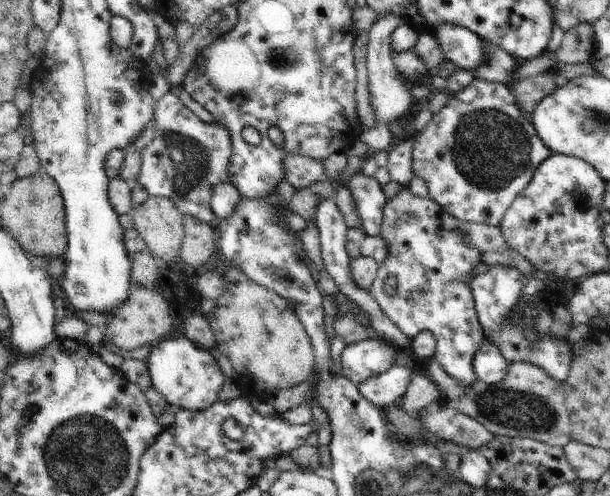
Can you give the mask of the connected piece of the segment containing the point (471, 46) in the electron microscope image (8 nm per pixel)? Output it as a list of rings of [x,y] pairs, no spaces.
[[[442,23],[436,27],[433,36],[438,41],[445,59],[455,63],[458,68],[474,69],[485,58],[484,43],[470,29]]]

